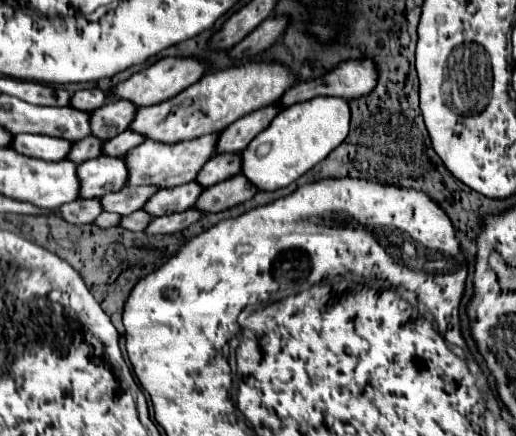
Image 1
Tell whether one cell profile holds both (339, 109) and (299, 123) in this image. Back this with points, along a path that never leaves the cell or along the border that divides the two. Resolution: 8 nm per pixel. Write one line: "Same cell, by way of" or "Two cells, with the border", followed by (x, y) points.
Same cell, by way of (319, 120)

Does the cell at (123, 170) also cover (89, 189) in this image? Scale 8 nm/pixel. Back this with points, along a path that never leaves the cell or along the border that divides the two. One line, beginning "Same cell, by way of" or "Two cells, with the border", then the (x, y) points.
Same cell, by way of (88, 188)

